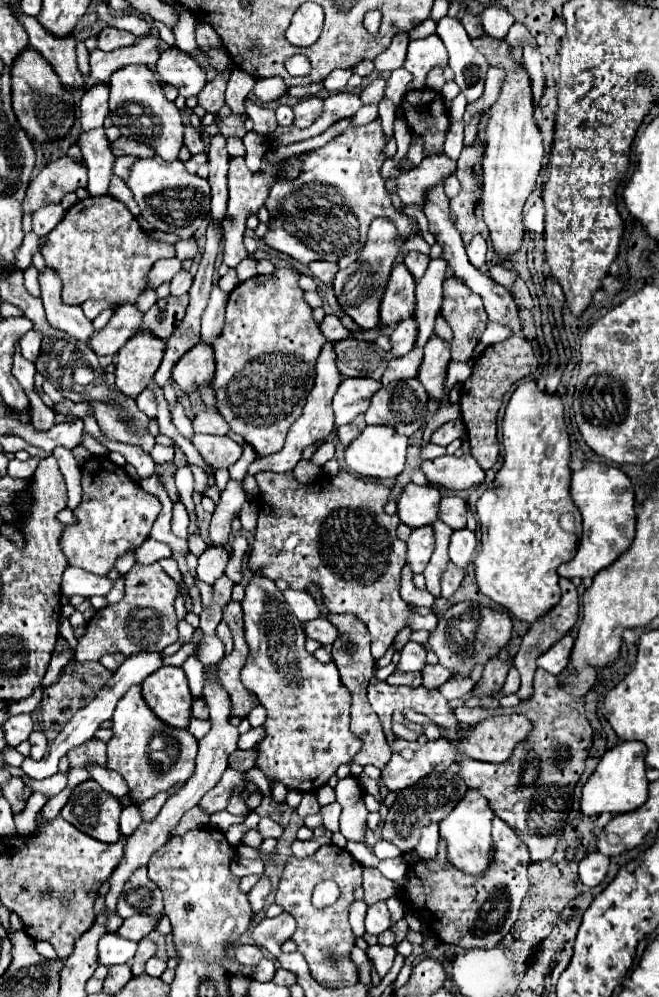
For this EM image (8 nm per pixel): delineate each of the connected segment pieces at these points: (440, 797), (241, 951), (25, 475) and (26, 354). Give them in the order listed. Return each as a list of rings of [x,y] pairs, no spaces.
[[[450,771],[426,775],[424,779],[420,779],[420,783],[414,783],[412,787],[406,787],[396,795],[396,801],[390,805],[390,811],[382,825],[382,839],[394,843],[402,853],[412,851],[418,845],[422,827],[430,823],[440,823],[452,811],[452,807],[456,807],[466,791],[468,787],[464,779],[460,779],[460,775],[454,775]]]
[[[236,945],[234,955],[242,965],[256,965],[262,959],[262,951],[256,945]]]
[[[30,457],[28,461],[12,459],[8,465],[8,475],[12,479],[30,479],[34,475],[36,467],[38,467],[38,459],[34,459],[34,457]]]
[[[28,331],[22,339],[20,339],[20,347],[22,347],[22,357],[28,361],[36,361],[40,355],[40,341],[42,341],[42,333],[40,331]]]

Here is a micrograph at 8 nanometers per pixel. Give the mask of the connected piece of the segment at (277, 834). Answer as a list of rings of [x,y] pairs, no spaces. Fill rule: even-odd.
[[[262,817],[259,821],[257,829],[260,835],[264,837],[264,839],[266,838],[280,839],[280,837],[282,837],[282,833],[284,833],[282,825],[274,823],[274,821],[269,817]]]

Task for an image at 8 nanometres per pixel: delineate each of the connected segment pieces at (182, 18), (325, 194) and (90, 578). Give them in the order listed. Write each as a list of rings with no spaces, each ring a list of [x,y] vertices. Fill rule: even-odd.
[[[172,7],[178,15],[178,21],[176,25],[172,27],[172,33],[174,33],[174,39],[176,39],[176,47],[180,51],[198,51],[196,47],[196,41],[194,41],[194,31],[196,31],[196,17],[186,11],[184,7]]]
[[[376,119],[362,127],[348,127],[324,147],[302,153],[300,175],[296,179],[278,179],[270,187],[270,195],[264,203],[270,213],[270,223],[262,241],[308,265],[312,261],[338,261],[342,255],[354,253],[366,241],[368,227],[376,217],[389,217],[404,241],[418,233],[420,227],[398,213],[390,203],[380,175],[384,145],[386,139],[380,119]]]
[[[68,567],[64,571],[62,593],[66,597],[74,597],[74,595],[84,595],[84,597],[106,595],[108,591],[110,591],[110,579],[108,577],[98,577],[98,575],[92,575],[88,571],[76,569],[76,567]]]

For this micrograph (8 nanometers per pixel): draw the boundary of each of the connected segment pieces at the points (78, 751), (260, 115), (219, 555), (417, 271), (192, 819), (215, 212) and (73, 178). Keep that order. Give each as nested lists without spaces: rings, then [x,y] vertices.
[[[90,739],[88,743],[72,749],[68,753],[70,767],[88,767],[88,765],[102,765],[106,767],[106,743],[98,739]]]
[[[246,99],[246,113],[248,113],[248,117],[252,119],[254,131],[256,131],[258,135],[270,135],[270,133],[274,133],[274,129],[278,127],[272,109],[264,109],[264,107],[248,101],[248,99]]]
[[[216,545],[208,547],[198,559],[198,577],[212,585],[220,575],[224,575],[228,559],[230,553],[224,547],[216,547]]]
[[[410,251],[410,253],[406,255],[406,259],[404,259],[404,265],[406,265],[408,271],[414,275],[414,279],[420,281],[422,275],[424,275],[424,271],[426,271],[426,267],[428,267],[428,261],[430,261],[430,257],[426,257],[426,255],[422,255],[422,253],[416,253],[416,251]]]
[[[196,805],[196,807],[192,807],[188,813],[184,813],[184,817],[180,819],[180,823],[172,829],[170,837],[174,837],[174,835],[184,835],[184,833],[190,831],[190,829],[206,827],[206,825],[208,825],[208,815]]]
[[[216,133],[210,139],[208,145],[208,165],[210,165],[210,175],[208,181],[212,185],[212,209],[210,209],[210,221],[222,223],[222,217],[226,213],[226,199],[228,199],[228,189],[226,189],[226,173],[228,173],[228,151],[226,151],[226,137],[222,133]]]
[[[70,157],[52,161],[30,181],[22,211],[32,215],[48,203],[60,203],[66,193],[86,187],[86,173],[88,169],[84,169],[84,163],[76,163]]]

